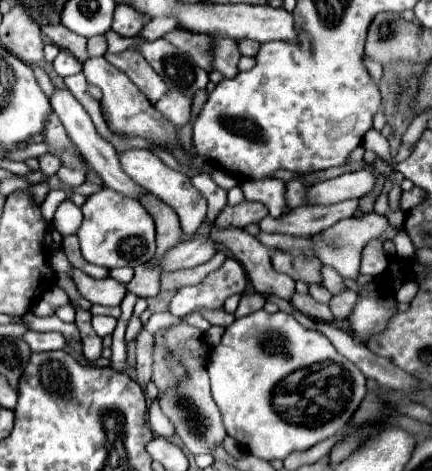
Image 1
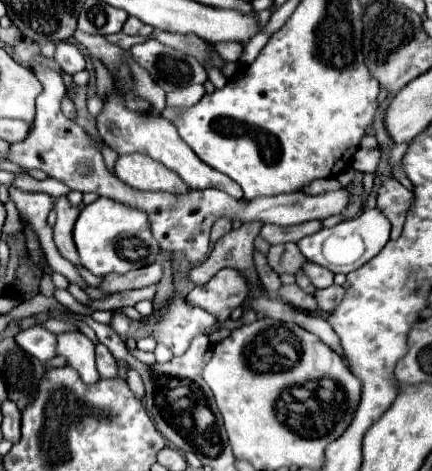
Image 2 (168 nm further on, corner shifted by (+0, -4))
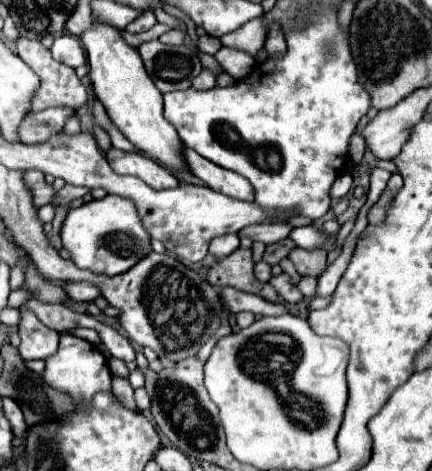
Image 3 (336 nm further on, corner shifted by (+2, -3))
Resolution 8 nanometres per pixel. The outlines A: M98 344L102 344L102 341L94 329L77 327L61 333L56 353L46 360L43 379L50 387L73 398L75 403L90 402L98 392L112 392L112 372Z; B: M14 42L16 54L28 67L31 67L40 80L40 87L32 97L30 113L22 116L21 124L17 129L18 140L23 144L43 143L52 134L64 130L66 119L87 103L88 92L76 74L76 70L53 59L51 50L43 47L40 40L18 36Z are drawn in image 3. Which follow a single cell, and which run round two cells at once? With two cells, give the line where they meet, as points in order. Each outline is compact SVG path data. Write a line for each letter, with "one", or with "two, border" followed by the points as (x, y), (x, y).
A: two, border (68, 332), (84, 338), (97, 346)
B: two, border (74, 111), (66, 106), (53, 106), (30, 112)

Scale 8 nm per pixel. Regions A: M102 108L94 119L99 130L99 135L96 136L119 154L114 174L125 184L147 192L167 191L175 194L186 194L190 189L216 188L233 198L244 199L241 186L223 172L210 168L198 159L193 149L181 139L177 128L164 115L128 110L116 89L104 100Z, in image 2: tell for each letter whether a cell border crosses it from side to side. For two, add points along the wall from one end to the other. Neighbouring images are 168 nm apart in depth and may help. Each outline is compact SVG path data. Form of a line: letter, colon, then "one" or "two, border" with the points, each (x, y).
A: two, border (119, 155), (135, 152), (148, 155), (170, 169), (189, 189)

